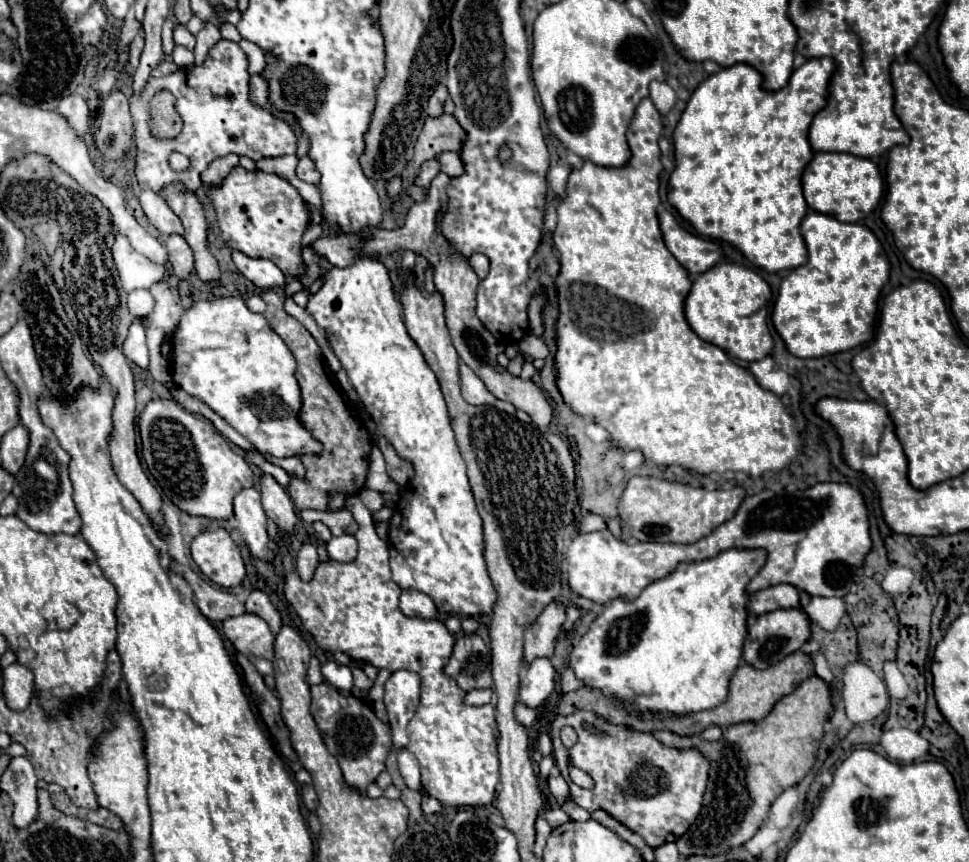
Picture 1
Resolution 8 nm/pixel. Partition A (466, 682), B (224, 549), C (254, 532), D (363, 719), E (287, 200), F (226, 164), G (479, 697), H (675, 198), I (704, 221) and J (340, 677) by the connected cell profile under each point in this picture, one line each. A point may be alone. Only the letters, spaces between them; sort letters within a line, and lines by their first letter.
A
B
C
D
E
F
G
H I
J

